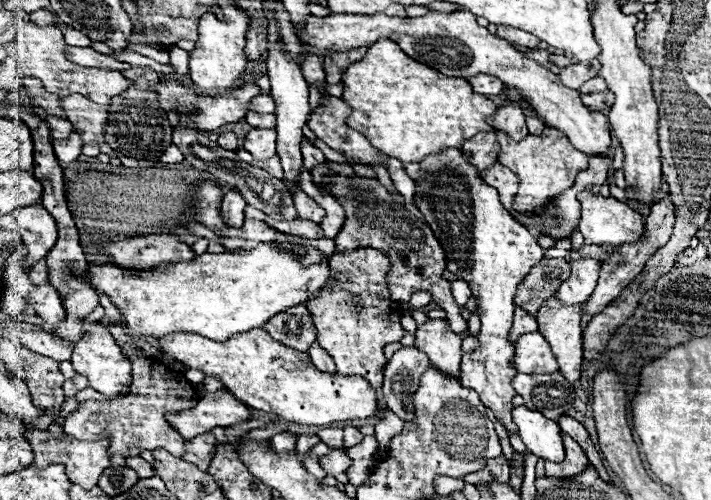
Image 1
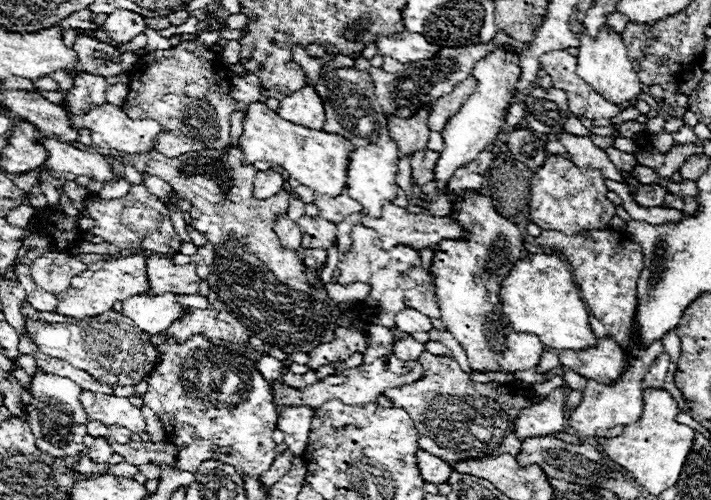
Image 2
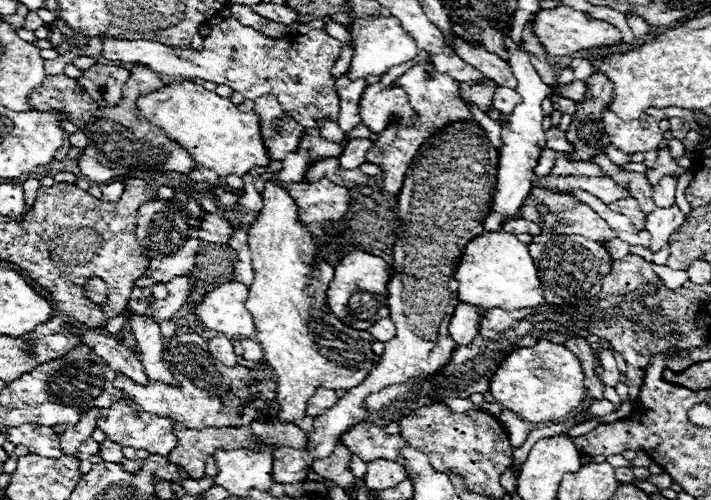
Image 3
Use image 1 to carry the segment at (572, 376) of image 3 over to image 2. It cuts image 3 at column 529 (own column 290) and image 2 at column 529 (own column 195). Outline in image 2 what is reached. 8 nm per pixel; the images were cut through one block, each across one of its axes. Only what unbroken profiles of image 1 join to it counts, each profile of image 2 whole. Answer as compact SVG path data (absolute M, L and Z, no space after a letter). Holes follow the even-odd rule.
M478 190L464 192L454 202L450 218L464 228L466 240L442 240L432 260L432 276L442 310L440 318L446 330L462 344L472 370L518 372L534 368L544 352L544 344L532 334L518 334L512 328L504 328L508 320L500 310L498 294L514 262L530 256L524 248L524 236L516 224L496 212L492 198Z

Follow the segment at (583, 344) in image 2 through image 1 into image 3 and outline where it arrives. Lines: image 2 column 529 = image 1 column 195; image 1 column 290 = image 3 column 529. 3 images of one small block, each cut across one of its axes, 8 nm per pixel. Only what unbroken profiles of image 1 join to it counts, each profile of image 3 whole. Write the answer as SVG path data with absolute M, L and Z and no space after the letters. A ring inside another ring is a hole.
M502 230L486 232L468 242L462 252L460 264L454 272L458 280L458 298L460 302L484 308L504 308L504 310L520 310L534 308L544 304L544 296L540 292L540 280L536 276L536 266L528 248L514 236Z

